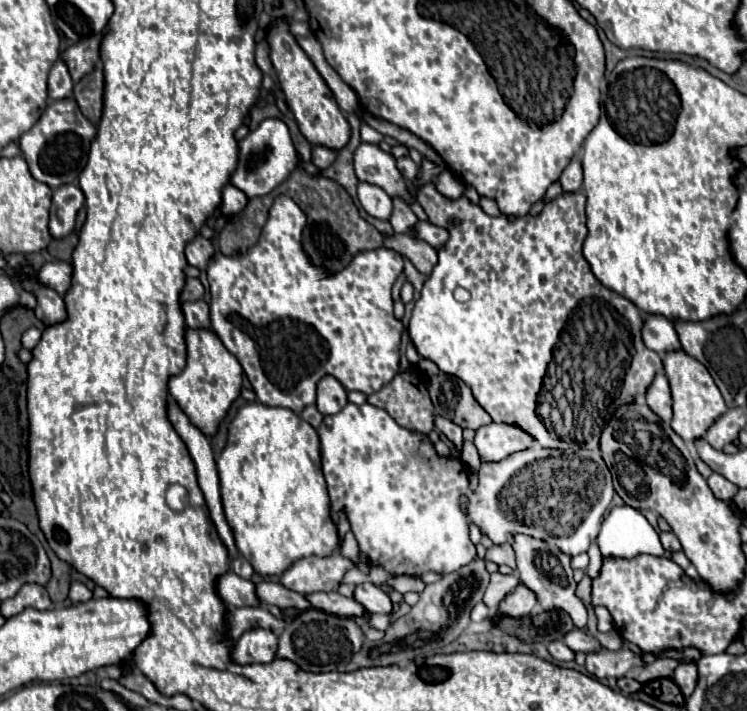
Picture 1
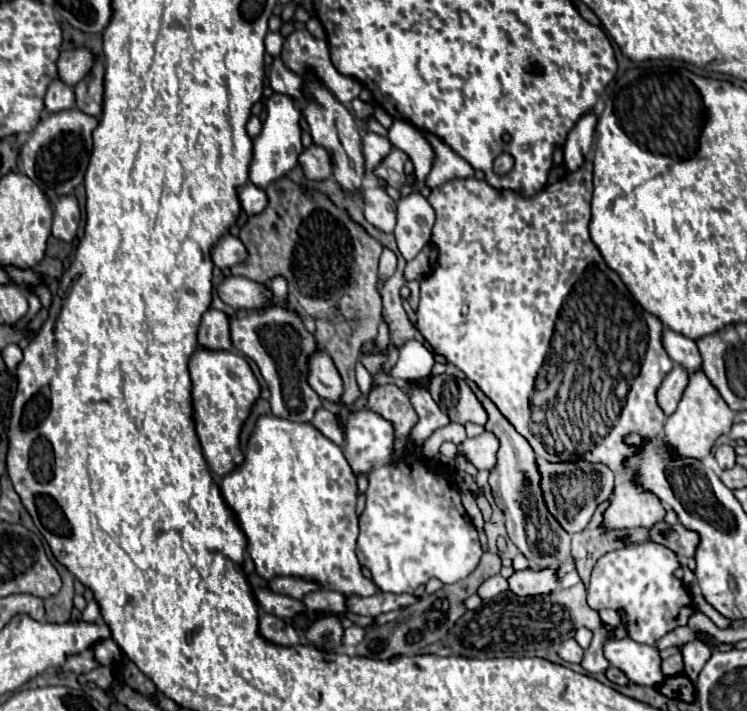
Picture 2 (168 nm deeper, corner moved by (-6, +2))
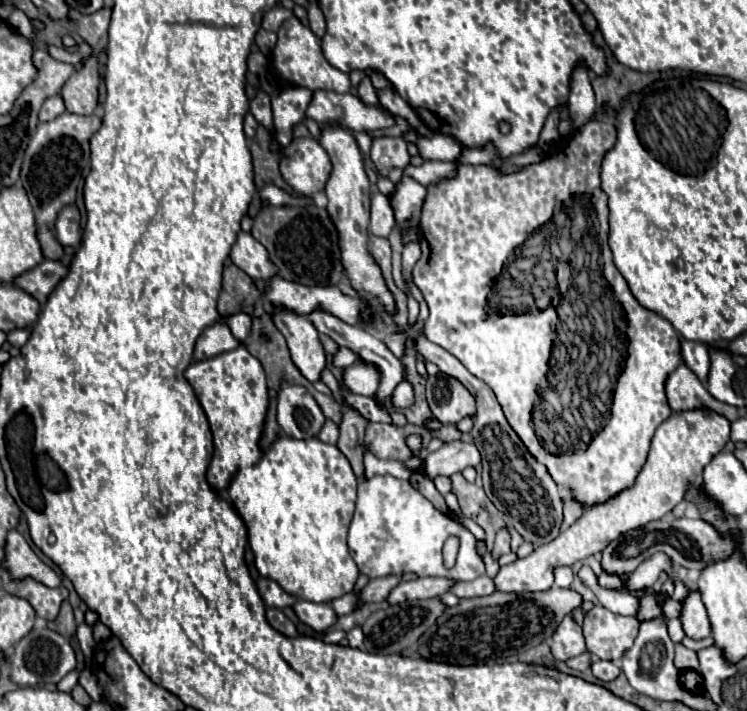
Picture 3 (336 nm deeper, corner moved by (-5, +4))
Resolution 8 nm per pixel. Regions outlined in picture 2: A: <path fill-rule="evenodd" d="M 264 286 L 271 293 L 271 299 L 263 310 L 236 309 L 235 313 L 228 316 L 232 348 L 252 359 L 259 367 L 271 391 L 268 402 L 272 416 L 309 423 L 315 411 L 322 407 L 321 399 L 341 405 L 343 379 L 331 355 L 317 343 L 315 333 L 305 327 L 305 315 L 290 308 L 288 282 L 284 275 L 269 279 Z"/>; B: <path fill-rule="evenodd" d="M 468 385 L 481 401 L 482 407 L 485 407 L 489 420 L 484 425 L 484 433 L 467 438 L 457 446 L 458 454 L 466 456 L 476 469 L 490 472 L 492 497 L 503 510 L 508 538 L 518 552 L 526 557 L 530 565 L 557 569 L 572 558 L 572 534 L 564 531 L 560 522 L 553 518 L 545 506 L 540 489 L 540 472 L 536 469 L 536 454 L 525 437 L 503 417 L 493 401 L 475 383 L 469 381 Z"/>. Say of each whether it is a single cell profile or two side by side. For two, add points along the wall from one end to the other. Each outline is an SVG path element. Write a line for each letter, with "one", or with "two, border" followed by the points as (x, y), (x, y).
A: two, border (322, 349), (318, 350), (308, 360), (307, 375), (308, 384), (321, 398)
B: two, border (485, 430), (493, 433), (499, 442), (496, 464), (490, 472)

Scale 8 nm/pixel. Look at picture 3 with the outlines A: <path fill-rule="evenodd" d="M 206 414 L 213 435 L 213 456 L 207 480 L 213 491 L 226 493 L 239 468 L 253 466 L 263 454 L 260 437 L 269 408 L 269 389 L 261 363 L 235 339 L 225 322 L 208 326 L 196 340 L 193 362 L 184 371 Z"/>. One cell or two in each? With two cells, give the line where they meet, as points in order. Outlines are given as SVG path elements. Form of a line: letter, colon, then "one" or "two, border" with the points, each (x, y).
A: two, border (240, 342), (230, 350), (193, 362)

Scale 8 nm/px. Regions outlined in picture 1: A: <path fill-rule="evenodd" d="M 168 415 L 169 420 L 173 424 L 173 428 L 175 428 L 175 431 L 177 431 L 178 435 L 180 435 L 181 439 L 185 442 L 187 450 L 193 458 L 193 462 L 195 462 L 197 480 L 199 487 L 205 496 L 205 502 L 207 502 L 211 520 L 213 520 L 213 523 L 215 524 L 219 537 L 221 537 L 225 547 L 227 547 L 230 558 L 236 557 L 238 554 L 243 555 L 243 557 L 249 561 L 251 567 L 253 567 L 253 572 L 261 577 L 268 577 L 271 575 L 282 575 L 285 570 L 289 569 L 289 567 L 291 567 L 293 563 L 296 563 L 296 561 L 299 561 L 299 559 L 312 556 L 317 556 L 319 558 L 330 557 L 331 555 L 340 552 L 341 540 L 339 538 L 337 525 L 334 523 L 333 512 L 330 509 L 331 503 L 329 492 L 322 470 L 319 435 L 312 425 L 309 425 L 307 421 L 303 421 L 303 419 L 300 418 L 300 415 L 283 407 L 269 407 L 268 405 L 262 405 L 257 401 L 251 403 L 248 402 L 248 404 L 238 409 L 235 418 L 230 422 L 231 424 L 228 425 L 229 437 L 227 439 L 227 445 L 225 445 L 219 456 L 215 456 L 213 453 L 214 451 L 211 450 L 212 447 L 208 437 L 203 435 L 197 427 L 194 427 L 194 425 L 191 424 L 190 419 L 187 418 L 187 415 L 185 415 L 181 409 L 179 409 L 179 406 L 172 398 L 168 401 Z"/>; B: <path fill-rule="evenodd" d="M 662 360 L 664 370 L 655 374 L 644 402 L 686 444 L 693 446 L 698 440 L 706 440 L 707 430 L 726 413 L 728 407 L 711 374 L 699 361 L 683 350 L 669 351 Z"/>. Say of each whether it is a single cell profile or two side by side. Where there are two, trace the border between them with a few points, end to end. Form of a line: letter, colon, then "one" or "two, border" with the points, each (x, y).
A: two, border (217, 456), (215, 466), (222, 513), (232, 532), (232, 539), (238, 553)
B: two, border (663, 370), (671, 396), (672, 415), (668, 423)

